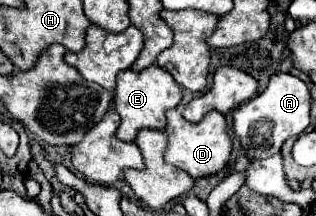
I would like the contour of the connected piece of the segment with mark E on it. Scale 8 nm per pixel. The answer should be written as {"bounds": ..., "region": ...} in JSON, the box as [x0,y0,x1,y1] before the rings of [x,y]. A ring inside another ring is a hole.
{"bounds":[114,65,182,143],"region":[[[152,65],[140,73],[134,73],[132,69],[122,71],[116,81],[114,89],[114,103],[116,113],[122,117],[122,123],[116,131],[116,137],[120,141],[132,143],[142,129],[164,129],[166,127],[166,111],[176,109],[182,101],[182,89],[174,81],[174,77],[160,69],[158,65]]]}

